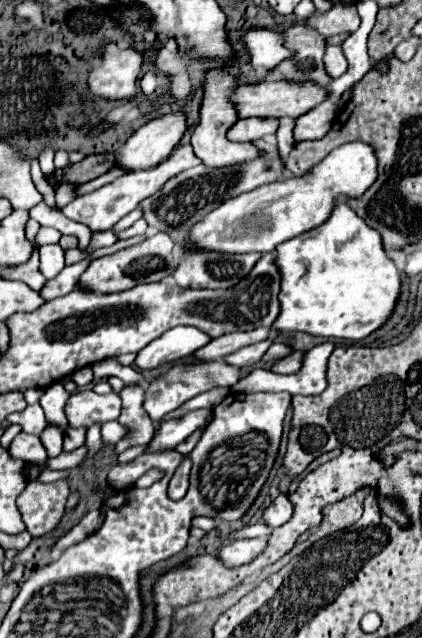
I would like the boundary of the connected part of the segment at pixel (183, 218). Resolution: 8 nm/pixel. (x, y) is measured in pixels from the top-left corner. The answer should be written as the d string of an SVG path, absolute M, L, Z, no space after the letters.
M264 140L252 142L258 150L264 152L264 158L256 158L252 162L244 162L244 166L224 166L224 168L208 168L204 164L194 166L190 170L184 170L180 176L170 178L162 190L158 190L152 198L146 198L140 208L144 212L144 218L152 230L160 232L172 232L172 230L190 230L196 222L200 222L206 214L210 214L216 206L220 206L224 200L238 196L242 192L254 190L256 186L276 182L282 174L282 160L278 156L278 148L272 144L266 144Z

